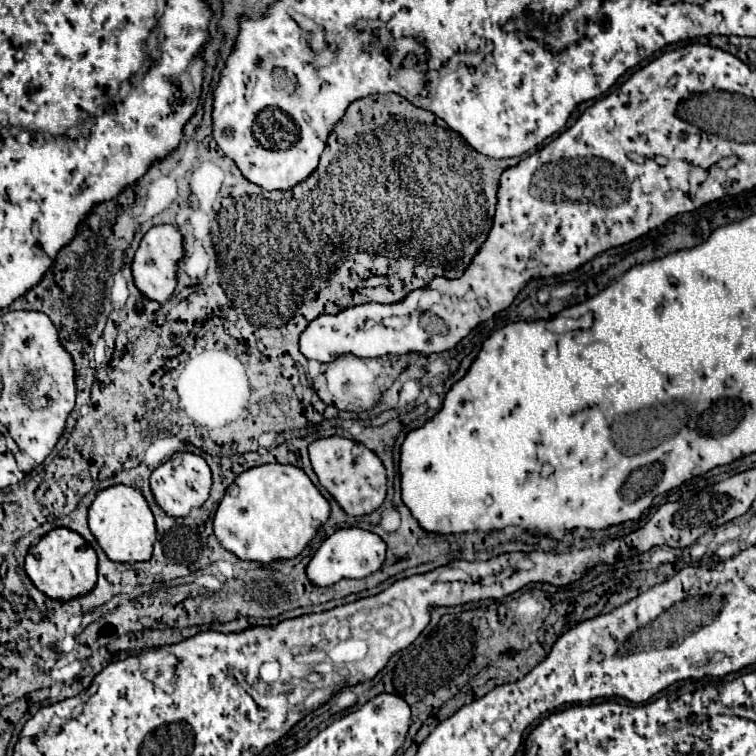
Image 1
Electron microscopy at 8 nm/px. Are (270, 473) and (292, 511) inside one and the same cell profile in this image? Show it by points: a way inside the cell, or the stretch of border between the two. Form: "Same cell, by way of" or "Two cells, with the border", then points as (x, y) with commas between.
Same cell, by way of (281, 495)

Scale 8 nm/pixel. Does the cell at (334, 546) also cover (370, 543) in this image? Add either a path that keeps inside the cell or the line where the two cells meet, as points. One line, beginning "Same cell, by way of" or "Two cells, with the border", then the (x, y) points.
Same cell, by way of (352, 548)

